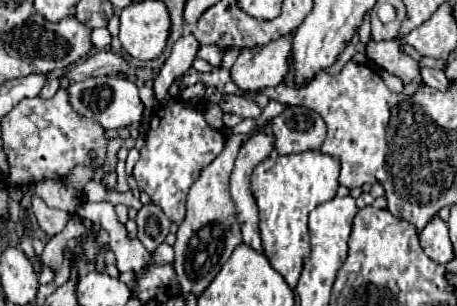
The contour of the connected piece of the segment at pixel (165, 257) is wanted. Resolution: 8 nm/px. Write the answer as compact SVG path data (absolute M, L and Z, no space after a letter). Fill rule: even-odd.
M162 243L156 253L154 253L154 265L162 267L162 265L174 265L174 249L166 243Z

